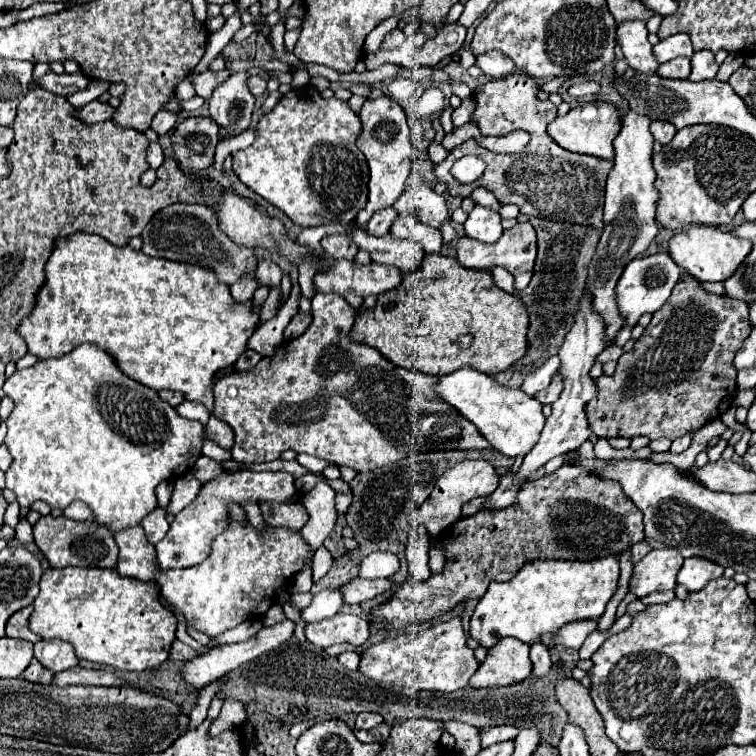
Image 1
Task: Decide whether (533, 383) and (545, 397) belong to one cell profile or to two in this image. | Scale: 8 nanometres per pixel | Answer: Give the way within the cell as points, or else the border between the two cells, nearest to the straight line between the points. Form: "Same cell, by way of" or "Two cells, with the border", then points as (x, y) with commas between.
Two cells, with the border (534, 397), (537, 393), (540, 393), (542, 390), (546, 390), (546, 388), (549, 386), (549, 383), (551, 383), (552, 381), (553, 375), (560, 369)

